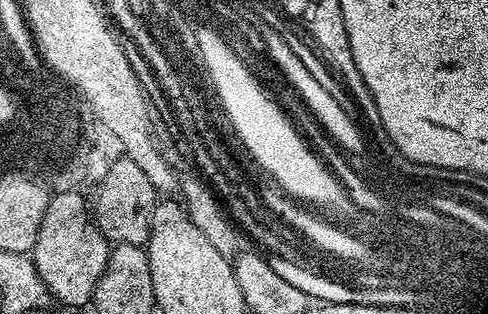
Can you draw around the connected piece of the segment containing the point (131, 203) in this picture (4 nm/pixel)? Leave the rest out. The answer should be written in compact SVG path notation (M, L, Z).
M123 158L121 162L115 163L111 174L106 174L99 181L98 187L96 204L94 200L94 219L100 231L112 242L147 245L152 212L158 203L158 193L150 178L138 170L133 160Z

